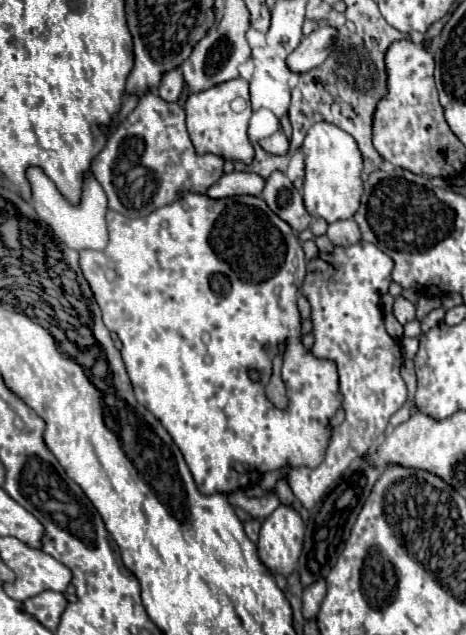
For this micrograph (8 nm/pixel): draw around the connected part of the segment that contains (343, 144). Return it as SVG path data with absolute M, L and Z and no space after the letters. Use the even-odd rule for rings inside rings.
M317 122L305 136L305 184L303 184L303 204L311 216L323 218L327 224L353 218L359 208L363 194L361 170L363 158L357 142L345 130L331 126L329 122Z

